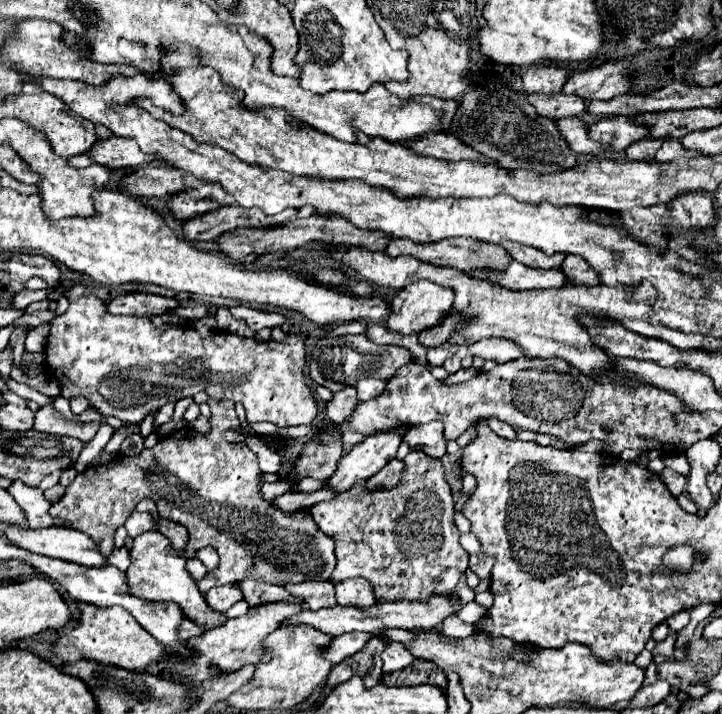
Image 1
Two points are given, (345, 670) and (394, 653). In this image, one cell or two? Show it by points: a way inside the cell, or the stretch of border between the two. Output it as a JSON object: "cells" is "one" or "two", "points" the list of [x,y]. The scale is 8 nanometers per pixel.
{"cells":"two","points":[[384,675],[382,671],[383,661],[381,658],[381,654],[384,652],[384,647],[388,646],[388,643]]}

